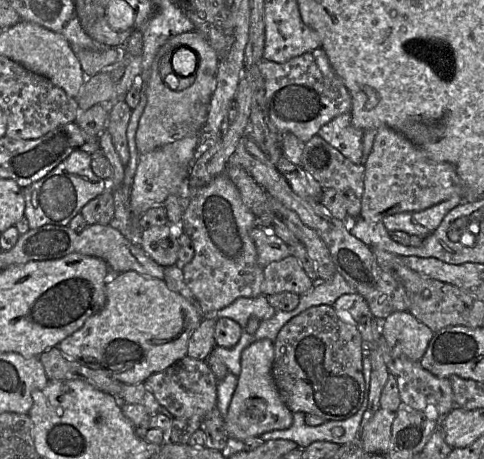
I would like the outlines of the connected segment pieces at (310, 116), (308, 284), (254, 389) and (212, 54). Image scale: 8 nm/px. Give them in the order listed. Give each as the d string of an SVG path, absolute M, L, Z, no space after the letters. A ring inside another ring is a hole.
M321 48L285 63L262 59L258 66L264 78L265 110L270 123L279 133L292 133L305 143L333 118L350 112L351 95Z
M292 254L269 263L263 268L263 273L261 290L264 295L281 292L294 292L302 295L313 287L313 281L306 274L299 260Z
M264 338L252 342L241 353L241 372L224 419L228 437L244 441L273 430L288 429L293 413L283 402L272 375L274 343Z
M196 30L184 32L168 39L158 50L152 63L151 75L147 84L147 104L140 118L136 145L139 155L151 152L163 145L186 137L189 133L198 133L206 122L211 94L215 89L215 75L219 56L205 38ZM187 47L193 50L198 63L195 70L195 81L186 89L170 89L161 77L159 63L161 58L173 49Z

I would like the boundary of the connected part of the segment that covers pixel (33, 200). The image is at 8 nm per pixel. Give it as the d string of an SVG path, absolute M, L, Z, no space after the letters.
M82 150L72 152L46 176L23 188L25 216L31 229L46 224L68 226L81 209L108 188L108 181L98 177L91 168L91 155Z

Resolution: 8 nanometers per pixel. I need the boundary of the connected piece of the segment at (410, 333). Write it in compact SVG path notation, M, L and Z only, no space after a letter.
M408 311L390 314L380 322L381 335L390 348L400 345L402 351L412 361L420 361L424 356L434 332L416 319Z

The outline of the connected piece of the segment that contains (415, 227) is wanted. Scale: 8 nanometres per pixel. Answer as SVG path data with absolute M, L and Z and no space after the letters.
M456 195L422 211L386 216L382 222L389 232L403 231L424 239L438 228L449 211L462 203L462 197Z

